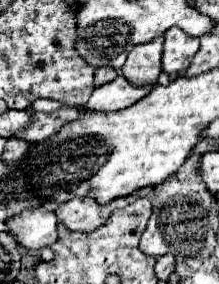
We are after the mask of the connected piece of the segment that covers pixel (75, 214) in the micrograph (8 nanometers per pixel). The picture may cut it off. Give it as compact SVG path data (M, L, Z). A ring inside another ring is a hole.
M85 196L85 198L73 198L69 202L63 202L61 206L57 206L55 214L57 220L67 226L69 230L79 230L79 232L91 232L97 226L101 226L105 222L105 218L125 206L129 202L129 198L117 198L105 206L99 206L97 202L93 202L93 198Z

